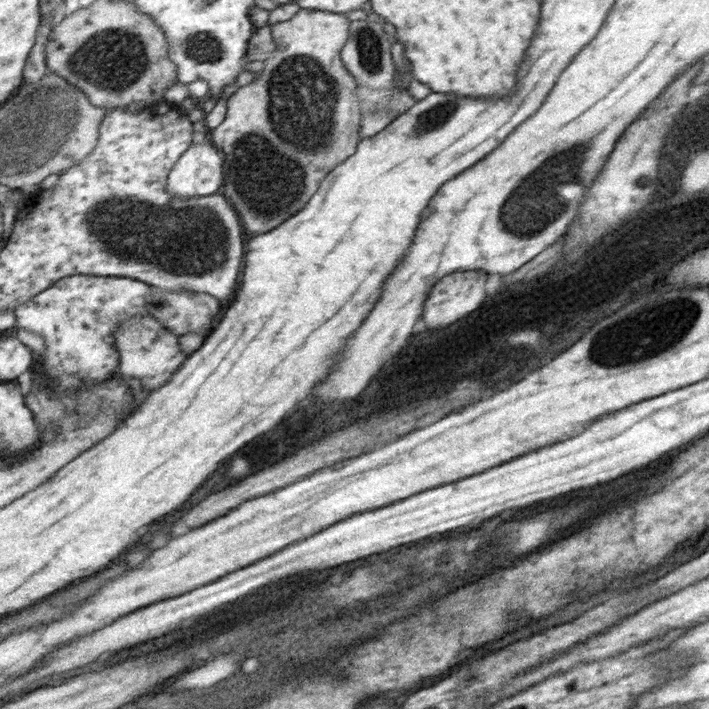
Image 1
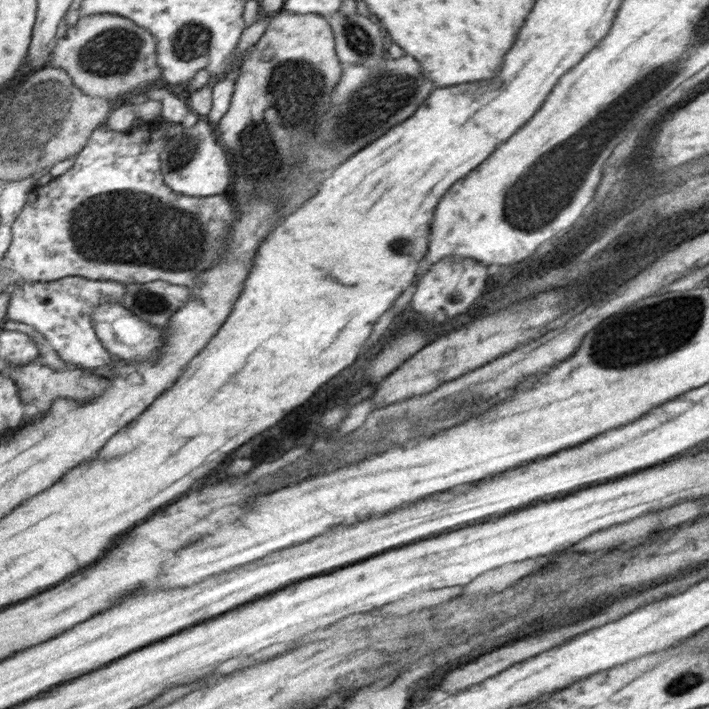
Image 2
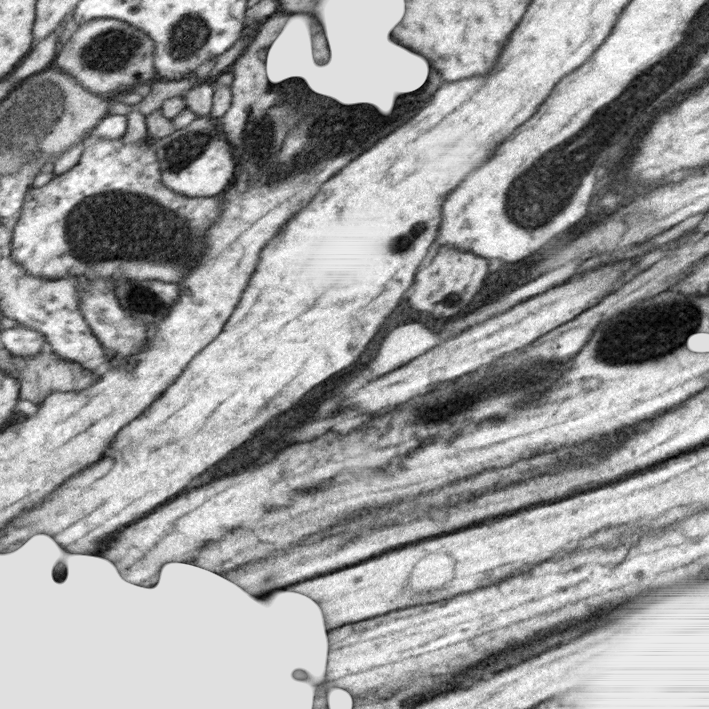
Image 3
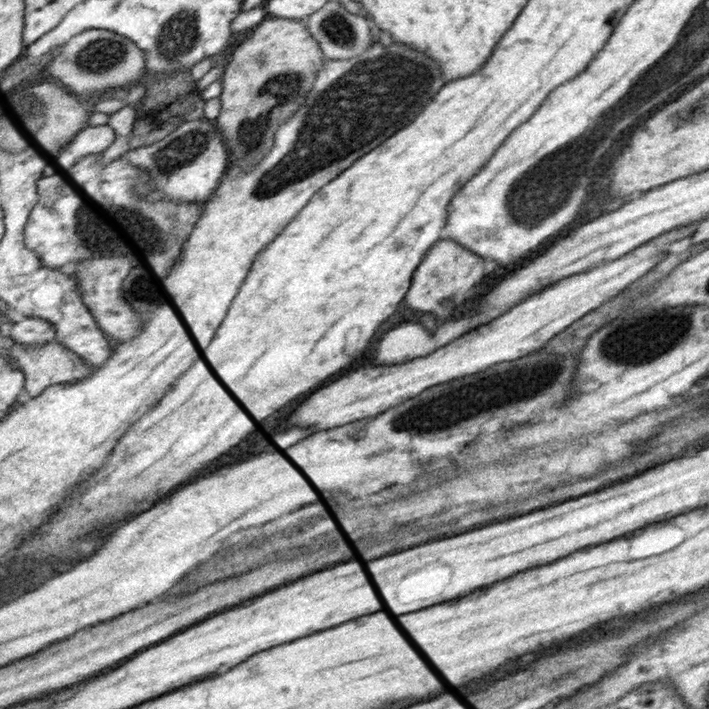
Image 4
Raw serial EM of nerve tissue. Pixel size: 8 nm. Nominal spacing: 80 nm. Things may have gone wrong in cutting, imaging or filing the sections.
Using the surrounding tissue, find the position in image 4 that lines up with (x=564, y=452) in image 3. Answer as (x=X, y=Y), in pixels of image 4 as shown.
(x=559, y=456)

